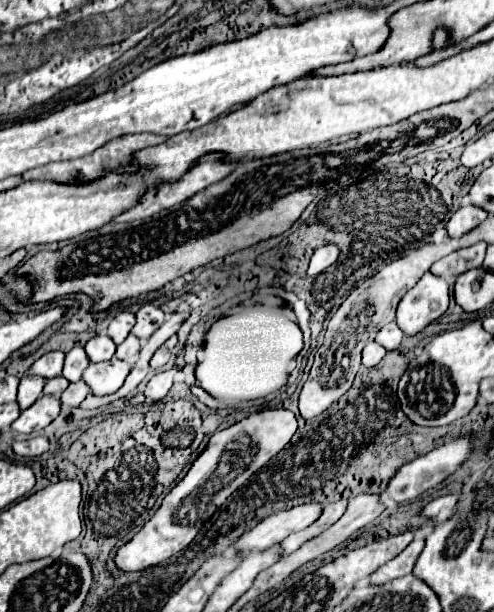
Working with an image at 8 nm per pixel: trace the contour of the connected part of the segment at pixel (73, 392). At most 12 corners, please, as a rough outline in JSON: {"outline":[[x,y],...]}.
{"outline":[[83,380],[61,394],[63,406],[79,406],[89,392]]}

